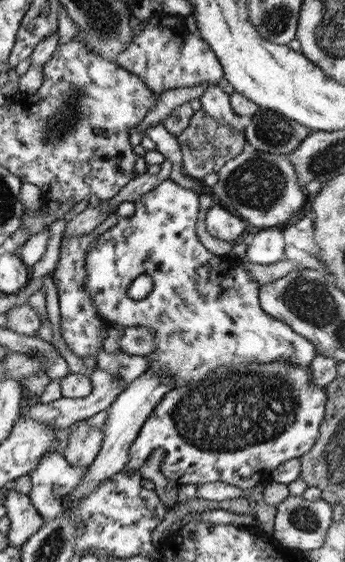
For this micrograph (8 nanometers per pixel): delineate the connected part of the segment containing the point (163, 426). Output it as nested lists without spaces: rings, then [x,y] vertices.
[[[281,359],[281,361],[269,361],[269,363],[231,365],[231,367],[219,365],[215,371],[209,371],[209,377],[205,380],[197,381],[197,383],[187,385],[187,387],[177,387],[177,389],[171,389],[171,391],[164,393],[163,397],[161,397],[161,401],[153,407],[151,415],[141,423],[141,429],[137,431],[137,437],[129,443],[129,451],[127,451],[127,454],[129,454],[129,462],[125,465],[123,471],[126,471],[126,473],[137,473],[140,465],[148,462],[150,458],[157,456],[160,473],[169,482],[174,482],[177,486],[191,483],[191,485],[196,487],[197,485],[216,483],[219,481],[220,483],[233,485],[241,490],[252,488],[257,483],[265,483],[268,481],[268,476],[278,465],[293,458],[299,459],[305,452],[313,447],[313,442],[316,441],[318,436],[319,423],[321,423],[323,419],[325,402],[325,391],[323,388],[313,385],[313,379],[311,379],[311,375],[309,375],[308,367],[289,365],[289,363],[283,363],[283,359]]]

